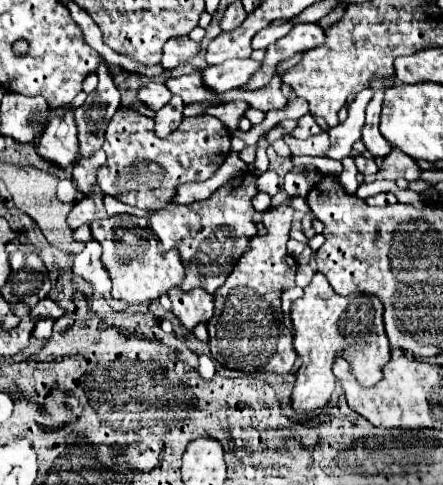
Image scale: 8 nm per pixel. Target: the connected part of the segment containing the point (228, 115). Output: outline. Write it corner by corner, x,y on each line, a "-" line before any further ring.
231,101
231,103
221,103
221,105
207,107
204,114
213,115
213,117
221,119
223,125
229,131
235,131
237,129
237,123
239,123
239,117
243,117
245,109
247,109
247,103
245,101

